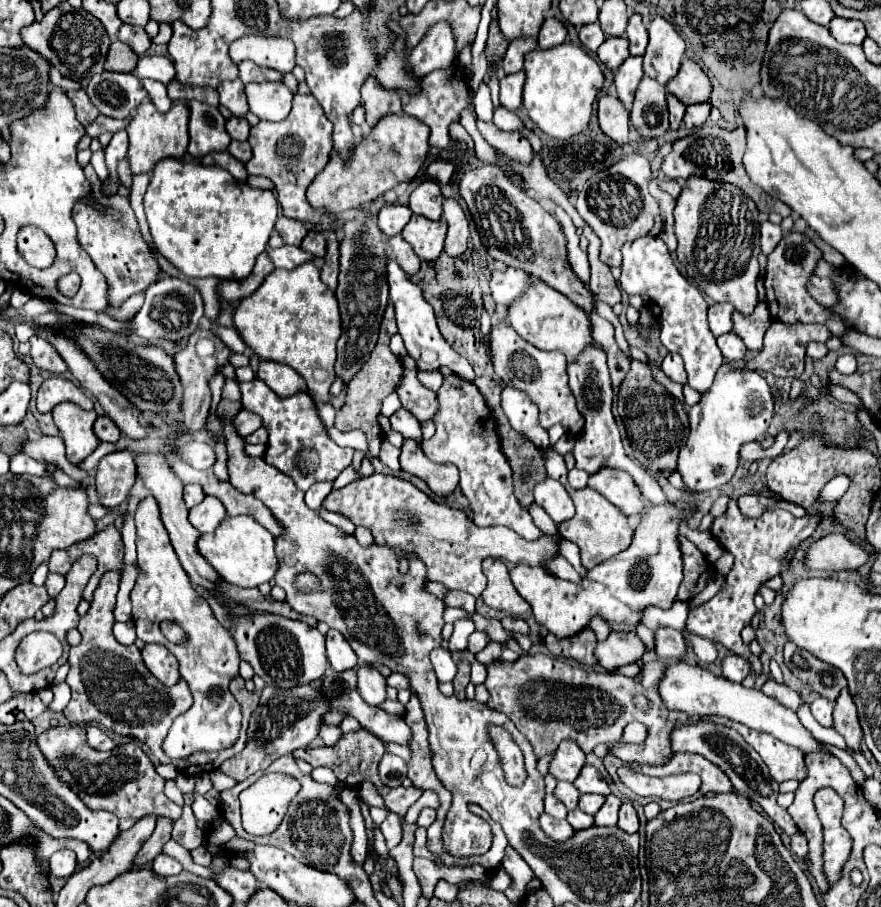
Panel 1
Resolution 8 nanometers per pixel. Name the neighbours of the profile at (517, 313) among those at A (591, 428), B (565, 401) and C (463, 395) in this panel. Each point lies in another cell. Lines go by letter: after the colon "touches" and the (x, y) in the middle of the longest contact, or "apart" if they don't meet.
A: touches (579, 352)
B: touches (531, 343)
C: apart

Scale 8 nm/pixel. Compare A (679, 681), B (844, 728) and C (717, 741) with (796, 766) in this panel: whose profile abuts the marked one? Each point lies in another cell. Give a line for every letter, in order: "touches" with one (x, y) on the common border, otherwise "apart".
A: touches (761, 731)
B: apart
C: touches (749, 745)

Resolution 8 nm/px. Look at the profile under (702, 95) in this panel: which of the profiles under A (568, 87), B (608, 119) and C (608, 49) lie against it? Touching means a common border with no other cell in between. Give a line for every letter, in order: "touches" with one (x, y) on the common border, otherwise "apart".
A: apart
B: apart
C: apart

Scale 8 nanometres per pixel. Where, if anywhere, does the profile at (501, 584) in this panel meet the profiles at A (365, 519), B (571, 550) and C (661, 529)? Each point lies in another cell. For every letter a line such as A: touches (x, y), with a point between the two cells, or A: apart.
A: touches (484, 573)
B: apart
C: touches (517, 590)

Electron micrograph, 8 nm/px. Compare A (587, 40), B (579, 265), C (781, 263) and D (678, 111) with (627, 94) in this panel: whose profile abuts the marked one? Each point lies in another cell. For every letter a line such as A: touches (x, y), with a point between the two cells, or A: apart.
A: apart
B: apart
C: apart
D: apart

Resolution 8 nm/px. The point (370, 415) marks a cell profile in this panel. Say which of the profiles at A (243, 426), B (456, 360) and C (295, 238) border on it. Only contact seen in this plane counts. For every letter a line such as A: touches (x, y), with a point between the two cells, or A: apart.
A: apart
B: touches (394, 316)
C: apart

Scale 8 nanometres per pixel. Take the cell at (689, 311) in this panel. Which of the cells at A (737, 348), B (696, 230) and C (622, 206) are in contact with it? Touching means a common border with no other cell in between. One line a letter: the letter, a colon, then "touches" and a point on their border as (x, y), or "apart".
A: touches (719, 350)
B: touches (698, 289)
C: touches (633, 240)

